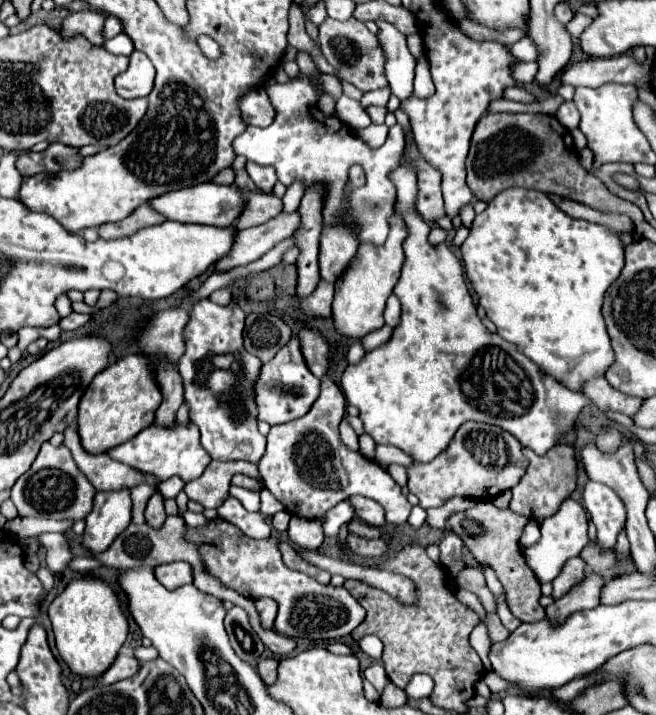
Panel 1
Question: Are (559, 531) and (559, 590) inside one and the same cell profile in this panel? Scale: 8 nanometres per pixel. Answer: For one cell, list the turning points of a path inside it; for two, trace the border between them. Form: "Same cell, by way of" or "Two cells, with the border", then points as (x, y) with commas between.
Two cells, with the border (552, 583), (555, 580), (555, 577), (559, 576), (559, 573), (561, 572), (563, 565), (566, 565), (566, 562), (570, 558), (579, 557)

